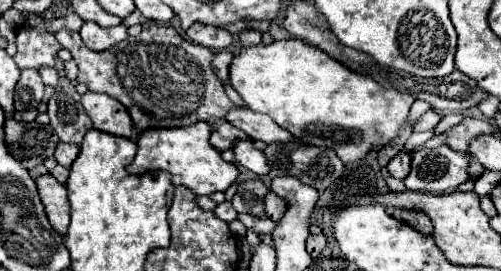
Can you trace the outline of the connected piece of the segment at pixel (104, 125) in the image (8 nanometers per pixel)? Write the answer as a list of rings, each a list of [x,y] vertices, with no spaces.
[[[86,91],[82,95],[82,105],[96,129],[100,129],[104,133],[120,135],[120,137],[134,137],[132,119],[130,119],[126,107],[122,103],[118,103],[116,99],[112,99],[110,95]]]

